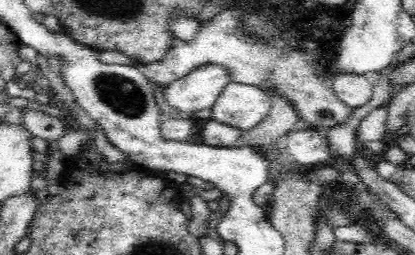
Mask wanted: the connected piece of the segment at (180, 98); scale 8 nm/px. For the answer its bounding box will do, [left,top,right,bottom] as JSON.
[165,63,232,116]

